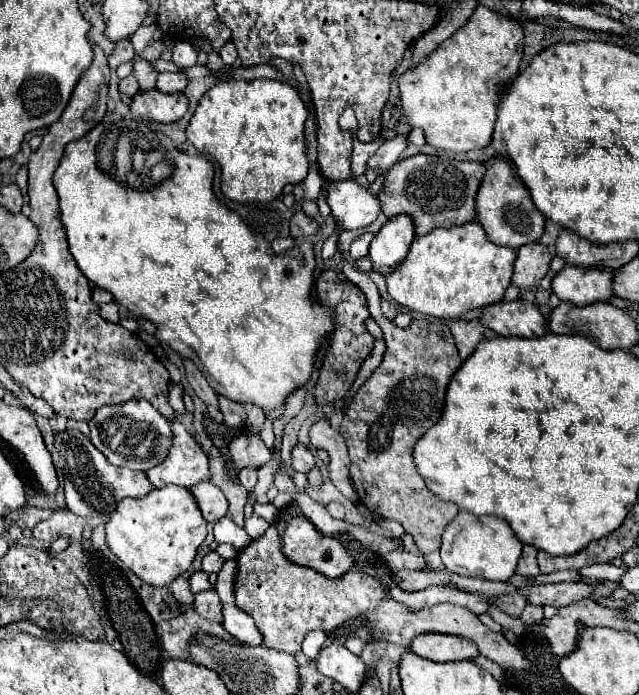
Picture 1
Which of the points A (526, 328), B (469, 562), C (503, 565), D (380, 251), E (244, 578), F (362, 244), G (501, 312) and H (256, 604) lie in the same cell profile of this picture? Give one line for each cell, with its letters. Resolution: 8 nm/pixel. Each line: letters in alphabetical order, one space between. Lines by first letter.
A G
B C
D
E H
F

